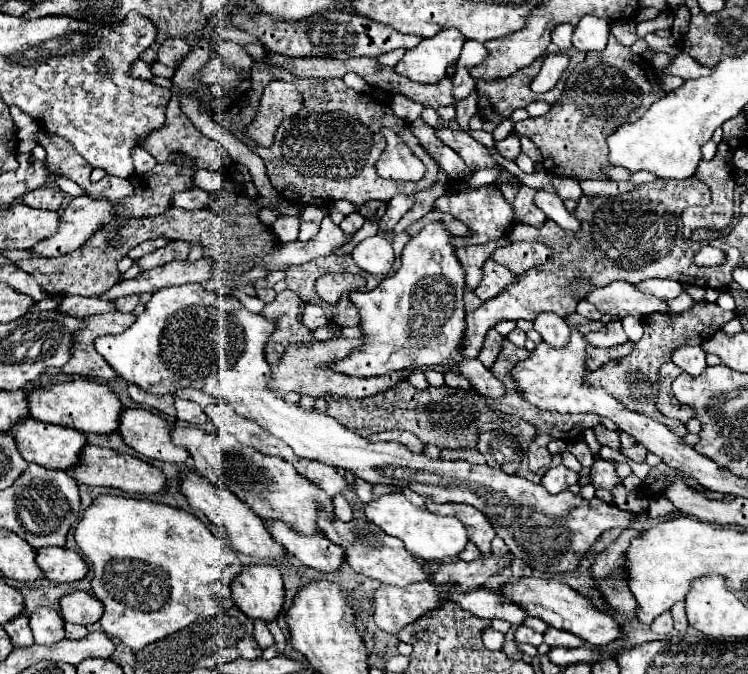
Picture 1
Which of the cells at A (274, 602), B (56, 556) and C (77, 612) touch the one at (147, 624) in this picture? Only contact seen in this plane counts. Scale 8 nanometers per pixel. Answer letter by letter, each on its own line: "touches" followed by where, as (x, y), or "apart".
A: touches (231, 584)
B: touches (85, 560)
C: touches (101, 603)

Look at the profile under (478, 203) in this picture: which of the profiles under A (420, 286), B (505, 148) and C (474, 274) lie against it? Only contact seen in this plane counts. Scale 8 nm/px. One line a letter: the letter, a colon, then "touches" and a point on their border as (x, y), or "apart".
A: touches (453, 244)
B: apart
C: touches (483, 243)

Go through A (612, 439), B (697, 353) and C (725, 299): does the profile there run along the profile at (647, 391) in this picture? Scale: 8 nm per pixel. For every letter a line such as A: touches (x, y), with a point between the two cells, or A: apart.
A: apart
B: touches (682, 345)
C: touches (719, 306)

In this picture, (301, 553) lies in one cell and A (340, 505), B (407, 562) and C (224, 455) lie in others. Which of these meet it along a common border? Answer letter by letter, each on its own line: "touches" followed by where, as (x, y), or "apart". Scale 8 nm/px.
A: apart
B: touches (334, 543)
C: touches (293, 526)

